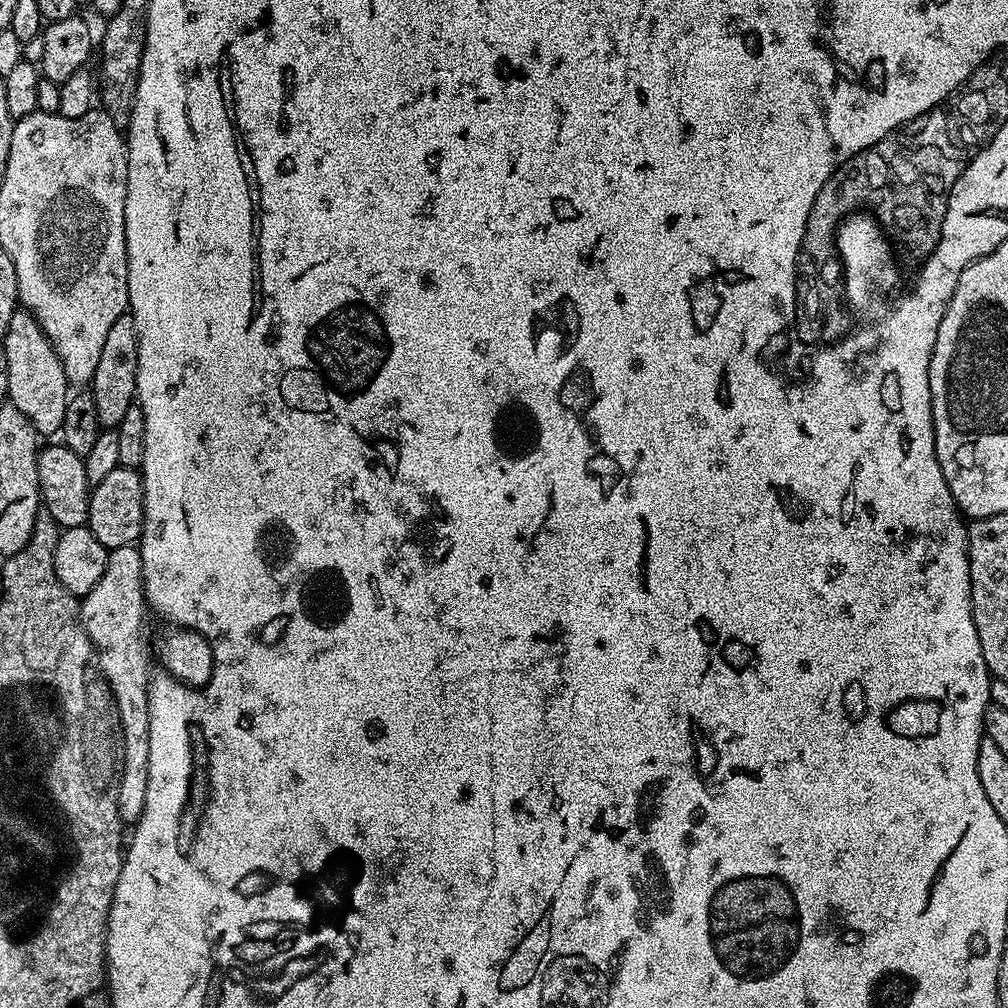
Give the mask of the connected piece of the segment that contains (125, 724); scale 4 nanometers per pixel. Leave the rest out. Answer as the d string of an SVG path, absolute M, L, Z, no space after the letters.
M136 544L130 546L118 546L111 549L106 562L106 571L102 574L102 578L98 582L98 586L94 586L94 590L90 590L90 594L86 594L79 601L80 605L80 625L86 630L86 634L90 638L93 649L98 653L98 667L108 682L108 689L111 690L112 696L116 700L118 706L118 714L120 715L120 725L122 726L122 734L124 735L124 769L120 772L120 785L118 786L118 814L121 821L125 825L135 825L140 819L140 815L144 813L146 806L146 782L148 781L148 767L150 766L150 722L148 721L148 685L150 683L150 675L148 676L148 652L144 649L144 608L146 612L146 597L144 595L144 575L142 574L142 558L140 550Z

